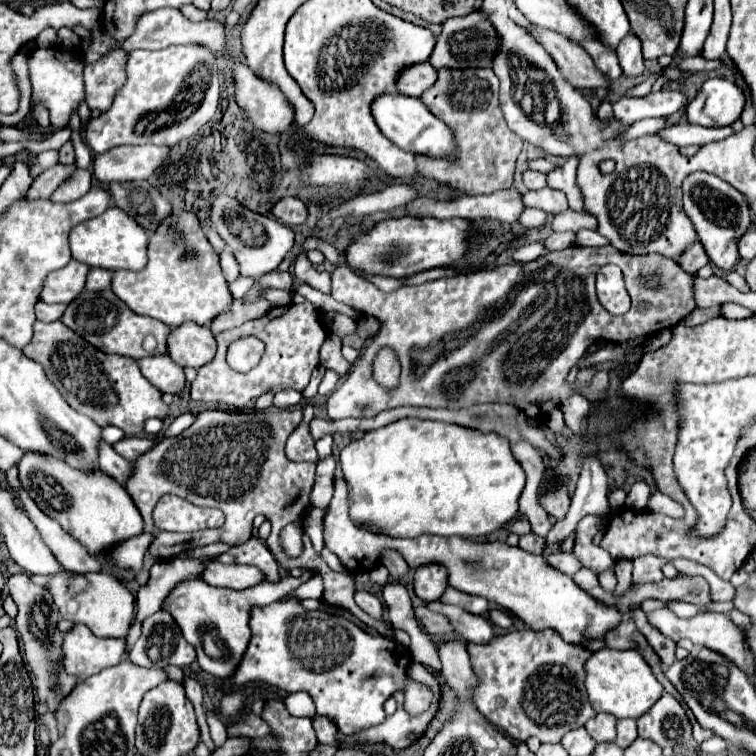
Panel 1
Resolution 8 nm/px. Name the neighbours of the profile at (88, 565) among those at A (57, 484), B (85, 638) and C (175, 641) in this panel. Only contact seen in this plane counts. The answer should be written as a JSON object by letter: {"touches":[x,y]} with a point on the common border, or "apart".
{"A":{"touches":[55,519]},"B":"apart","C":"apart"}

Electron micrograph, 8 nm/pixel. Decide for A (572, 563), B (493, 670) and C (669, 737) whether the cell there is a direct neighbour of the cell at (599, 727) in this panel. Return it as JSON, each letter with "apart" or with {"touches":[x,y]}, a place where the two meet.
{"A":"apart","B":{"touches":[589,719]},"C":"apart"}

